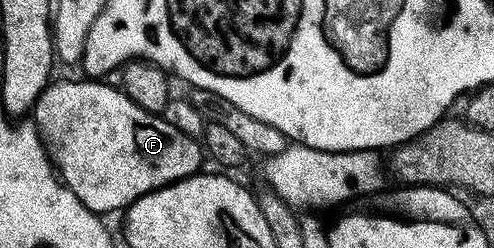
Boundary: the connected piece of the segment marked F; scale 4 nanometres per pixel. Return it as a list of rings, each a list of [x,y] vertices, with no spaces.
[[[55,79],[48,83],[35,104],[33,124],[63,184],[77,195],[77,199],[81,199],[81,203],[85,203],[85,207],[89,207],[89,211],[108,215],[114,209],[126,210],[138,197],[193,177],[204,168],[205,149],[196,138],[177,130],[162,115],[137,107],[137,103],[126,97],[122,89],[109,87],[99,79],[82,80]]]

